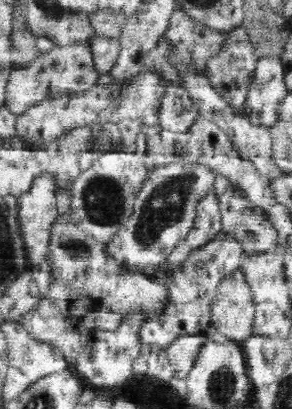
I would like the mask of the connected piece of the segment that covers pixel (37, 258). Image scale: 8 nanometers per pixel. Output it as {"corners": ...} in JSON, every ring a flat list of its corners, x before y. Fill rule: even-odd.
{"corners":[[40,175,34,179,28,193,17,197,17,218,19,232,24,242,27,263,30,268,36,268,40,263,48,260,50,241,52,239,52,225,57,221,58,207,56,206,55,179,49,175]]}

